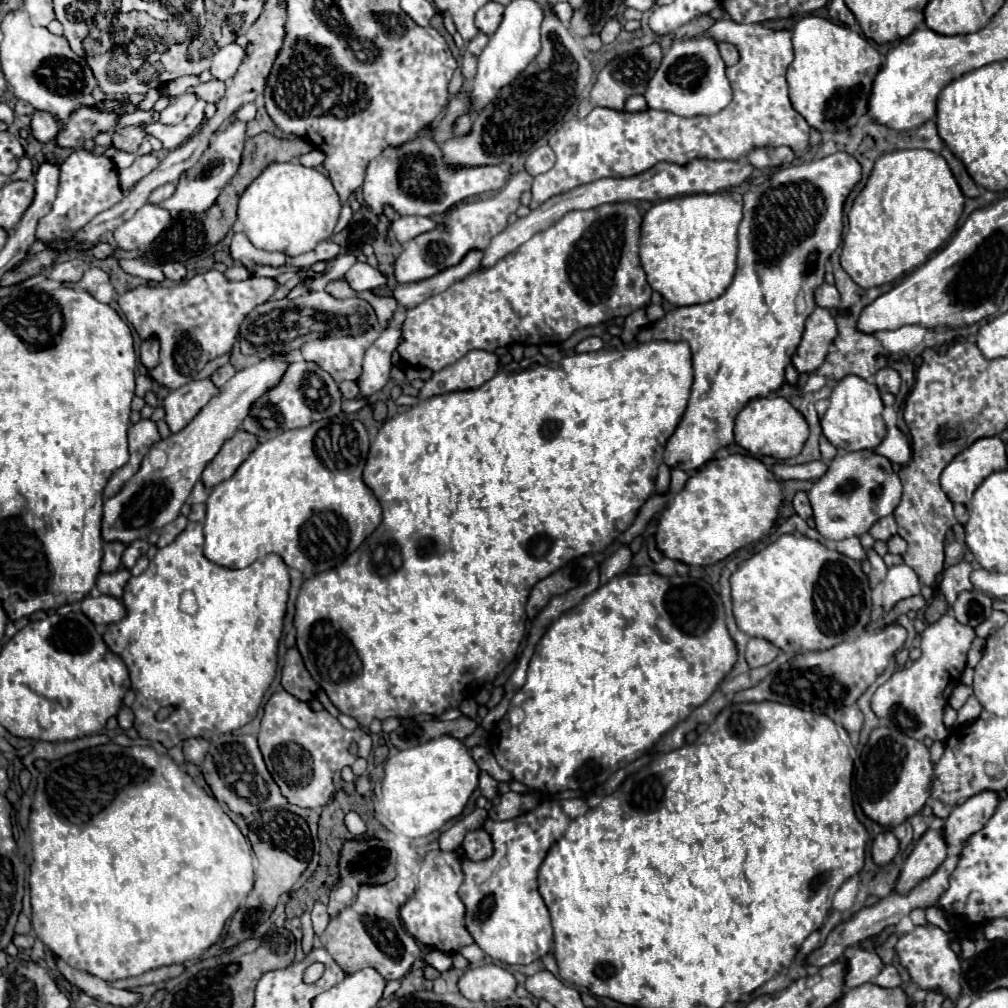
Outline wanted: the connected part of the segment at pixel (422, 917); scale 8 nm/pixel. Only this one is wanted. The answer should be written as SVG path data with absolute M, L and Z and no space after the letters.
M428 852L420 874L418 874L418 888L416 894L400 908L400 920L404 922L408 934L412 934L418 942L442 950L446 954L456 954L460 948L474 944L474 938L464 926L466 908L458 898L458 888L462 884L462 870L460 862L454 852Z

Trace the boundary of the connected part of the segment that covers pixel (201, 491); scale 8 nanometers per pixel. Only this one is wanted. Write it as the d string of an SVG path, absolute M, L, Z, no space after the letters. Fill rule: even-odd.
M200 480L196 482L196 486L192 488L192 492L188 496L188 504L198 504L198 502L206 502L206 488Z

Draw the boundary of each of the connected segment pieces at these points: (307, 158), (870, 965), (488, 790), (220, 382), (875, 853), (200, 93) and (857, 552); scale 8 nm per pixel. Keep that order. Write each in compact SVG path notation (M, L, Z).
M312 150L312 152L304 154L304 156L300 156L298 160L300 160L300 164L302 164L302 166L310 166L310 168L316 168L316 166L320 166L320 164L324 162L324 154L322 154L320 150Z
M848 948L842 958L848 964L848 970L846 970L848 988L872 982L876 978L876 974L880 974L880 970L884 968L880 956L876 952L864 950L864 948Z
M480 772L478 788L482 790L482 794L484 794L488 800L492 800L492 798L498 796L498 782L496 782L490 774L486 774L486 772Z
M224 364L224 366L220 366L212 376L210 376L210 380L214 382L214 386L224 386L224 382L228 382L228 378L232 378L232 374L236 374L236 370L234 370L234 366L232 364Z
M892 830L880 832L872 844L872 858L878 866L886 866L898 852L898 838Z
M210 80L206 84L198 84L198 86L192 86L190 92L194 92L198 98L206 100L206 102L218 102L222 96L224 96L224 82L220 80Z
M846 538L846 540L840 540L840 542L836 544L836 550L838 550L840 554L852 558L852 560L858 560L858 562L866 558L866 552L864 552L864 548L860 546L860 540L858 540L858 538Z

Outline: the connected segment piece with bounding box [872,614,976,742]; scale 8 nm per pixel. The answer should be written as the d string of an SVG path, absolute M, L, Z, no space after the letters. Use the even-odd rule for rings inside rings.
M944 614L940 620L928 624L922 632L922 656L908 668L892 674L892 678L878 686L872 696L872 710L880 718L880 724L900 730L916 740L932 738L944 742L948 728L942 724L942 710L946 708L950 692L958 684L960 672L966 666L966 652L974 636L974 630L960 624L952 614Z

